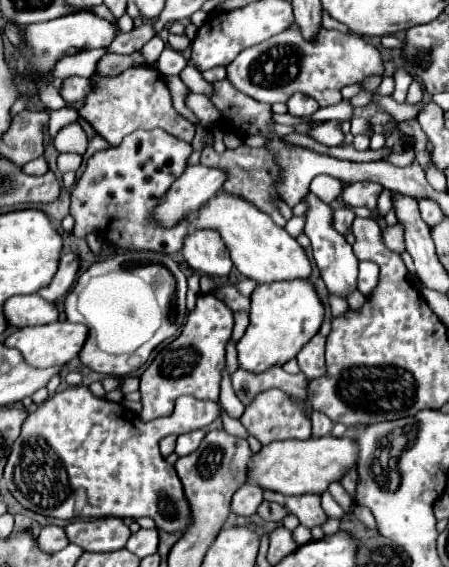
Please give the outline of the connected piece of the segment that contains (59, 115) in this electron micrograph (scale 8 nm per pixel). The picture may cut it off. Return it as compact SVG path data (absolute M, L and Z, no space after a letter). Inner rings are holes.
M59 109L59 111L53 111L51 113L51 121L49 121L49 135L51 139L55 139L55 135L69 123L75 123L77 121L77 113L73 109Z

